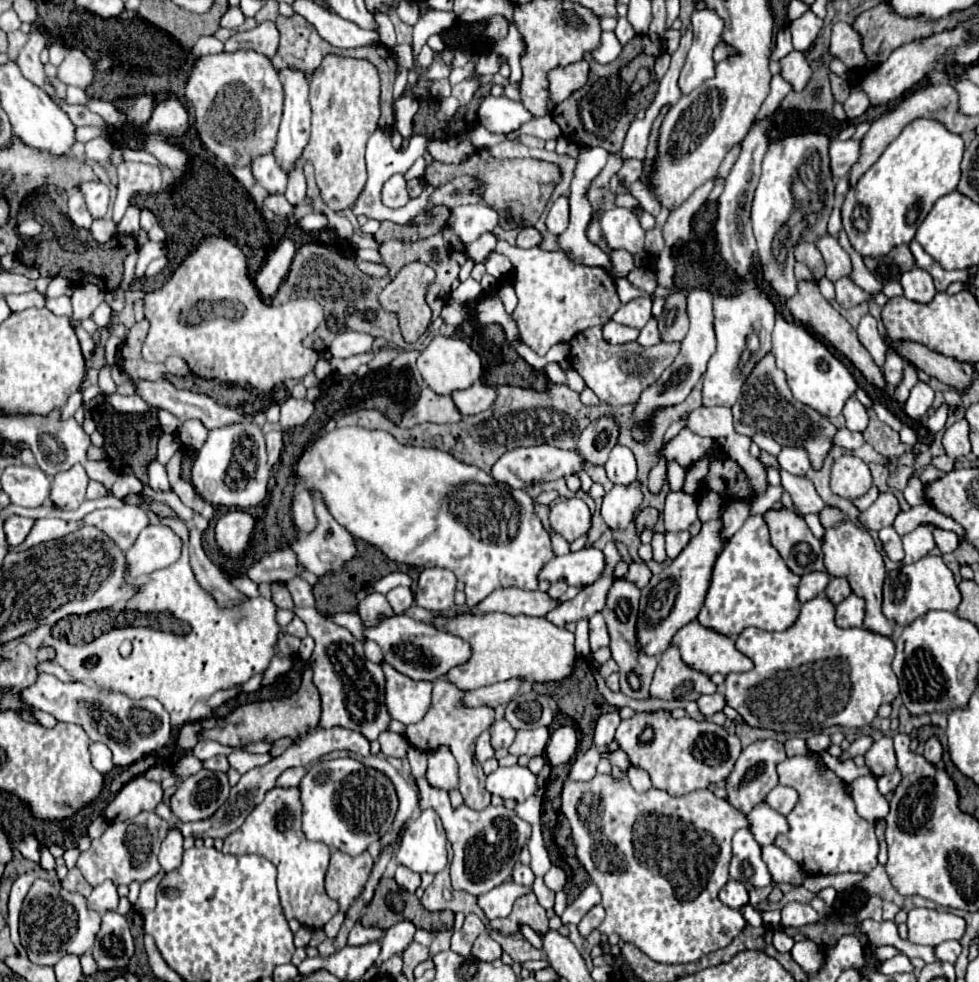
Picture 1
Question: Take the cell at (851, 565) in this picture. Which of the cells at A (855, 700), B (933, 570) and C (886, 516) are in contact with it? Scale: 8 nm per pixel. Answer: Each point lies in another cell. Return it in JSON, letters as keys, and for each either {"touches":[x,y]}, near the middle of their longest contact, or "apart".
{"A":{"touches":[877,632]},"B":{"touches":[881,604]},"C":{"touches":[865,527]}}

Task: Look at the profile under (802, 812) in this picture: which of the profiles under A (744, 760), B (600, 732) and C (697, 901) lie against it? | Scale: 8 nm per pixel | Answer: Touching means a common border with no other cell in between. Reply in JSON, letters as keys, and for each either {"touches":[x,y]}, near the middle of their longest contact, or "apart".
{"A":{"touches":[776,770]},"B":"apart","C":"apart"}

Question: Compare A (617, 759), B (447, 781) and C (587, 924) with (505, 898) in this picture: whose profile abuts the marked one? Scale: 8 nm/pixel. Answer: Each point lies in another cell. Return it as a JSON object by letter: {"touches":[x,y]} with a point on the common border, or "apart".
{"A":"apart","B":"apart","C":"apart"}

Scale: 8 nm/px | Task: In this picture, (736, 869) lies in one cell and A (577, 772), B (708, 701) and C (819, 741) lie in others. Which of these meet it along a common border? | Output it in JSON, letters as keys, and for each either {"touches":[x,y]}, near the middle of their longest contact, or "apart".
{"A":"apart","B":"apart","C":"apart"}

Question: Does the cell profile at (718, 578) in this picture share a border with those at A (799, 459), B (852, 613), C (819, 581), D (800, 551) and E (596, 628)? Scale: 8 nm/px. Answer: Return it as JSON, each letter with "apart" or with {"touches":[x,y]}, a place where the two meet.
{"A":"apart","B":"apart","C":{"touches":[798,590]},"D":{"touches":[776,549]},"E":"apart"}

